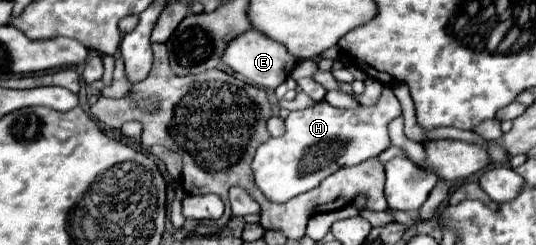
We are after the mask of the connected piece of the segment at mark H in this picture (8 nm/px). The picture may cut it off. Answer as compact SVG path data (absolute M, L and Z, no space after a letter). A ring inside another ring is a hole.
M386 85L380 101L374 107L362 105L358 109L346 111L320 101L314 107L290 111L284 121L284 135L268 139L256 151L256 157L252 161L256 185L274 203L286 203L288 199L314 189L326 175L332 175L342 167L358 165L386 151L390 147L388 123L400 115L402 105L398 103L392 89Z

